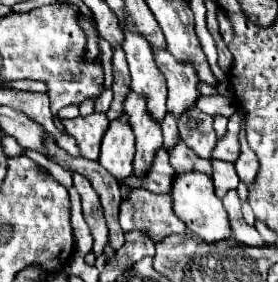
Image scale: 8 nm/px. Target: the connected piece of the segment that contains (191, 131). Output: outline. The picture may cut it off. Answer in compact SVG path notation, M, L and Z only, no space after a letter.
M197 107L183 113L183 117L177 121L181 139L203 159L211 157L211 151L217 143L215 131L213 131L213 117L205 115Z

